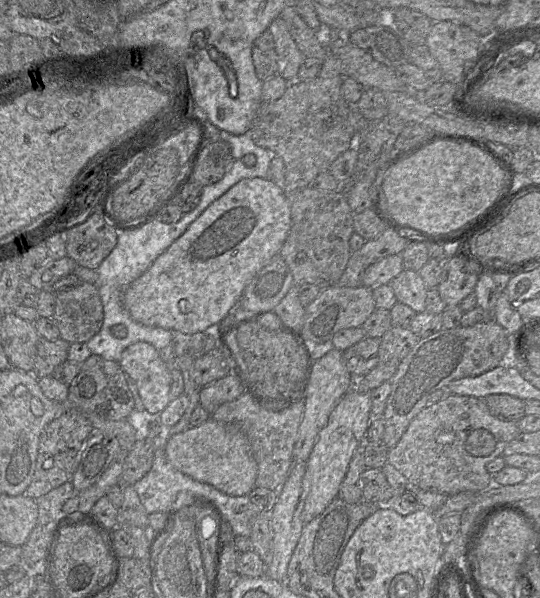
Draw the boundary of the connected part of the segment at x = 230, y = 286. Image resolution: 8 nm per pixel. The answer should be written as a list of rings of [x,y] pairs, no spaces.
[[[245,178],[241,179],[238,183],[233,185],[227,192],[225,192],[221,197],[216,199],[214,202],[212,202],[201,214],[200,216],[194,220],[187,228],[187,230],[175,241],[171,244],[171,246],[163,252],[154,262],[153,264],[148,268],[147,271],[145,271],[139,278],[137,278],[135,281],[133,281],[124,291],[123,293],[123,306],[124,308],[129,312],[130,316],[137,322],[146,325],[146,326],[155,326],[155,327],[161,327],[167,330],[170,330],[172,332],[181,332],[183,334],[192,335],[195,333],[203,333],[205,330],[207,330],[212,325],[218,325],[228,314],[230,314],[238,305],[239,300],[242,296],[242,293],[247,286],[247,284],[251,281],[251,279],[264,267],[268,264],[268,262],[271,260],[271,258],[277,254],[279,254],[287,235],[290,231],[291,227],[291,210],[290,205],[288,202],[287,195],[283,191],[281,187],[276,185],[272,180],[269,178]]]

